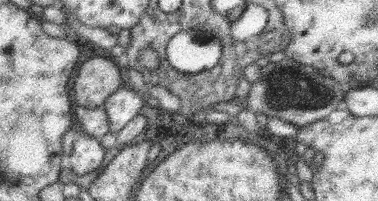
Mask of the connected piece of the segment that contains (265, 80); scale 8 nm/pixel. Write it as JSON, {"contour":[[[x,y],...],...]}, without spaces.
{"contour":[[[292,60],[270,62],[265,68],[261,68],[261,72],[262,79],[251,85],[248,97],[244,100],[234,98],[228,102],[219,102],[212,110],[224,112],[229,117],[237,116],[242,110],[252,110],[255,114],[262,113],[266,117],[278,118],[300,129],[325,119],[331,112],[343,106],[344,96],[348,92],[336,80]]]}

